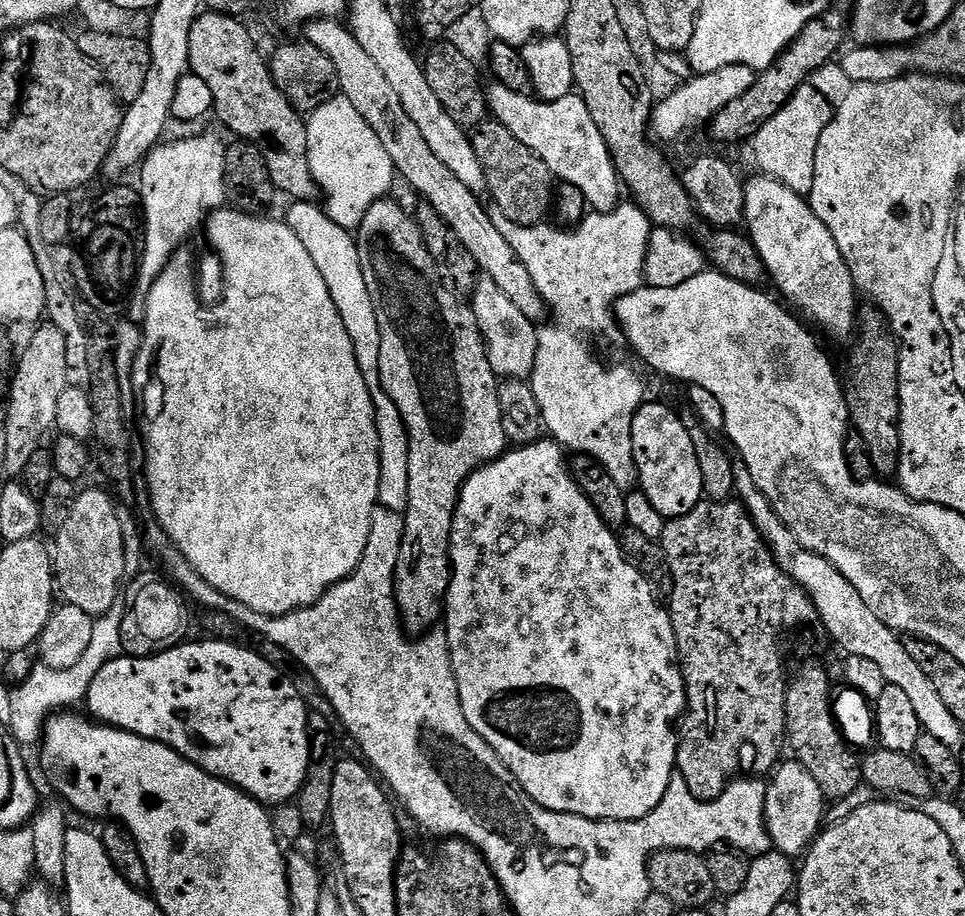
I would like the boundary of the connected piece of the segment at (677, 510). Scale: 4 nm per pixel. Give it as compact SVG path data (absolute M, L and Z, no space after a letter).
M645 402L634 414L632 423L632 441L634 442L634 462L638 477L639 491L654 502L654 510L661 512L666 518L685 516L705 499L702 486L702 469L698 466L698 454L694 454L694 442L690 442L689 425L672 408L664 404Z

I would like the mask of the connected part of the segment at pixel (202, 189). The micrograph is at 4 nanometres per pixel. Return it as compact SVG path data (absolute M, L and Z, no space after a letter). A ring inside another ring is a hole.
M200 134L190 138L184 138L170 144L157 145L141 163L140 184L138 191L143 202L144 214L144 238L141 243L141 255L139 274L136 276L136 288L129 304L128 316L136 324L141 323L145 314L145 303L154 282L161 276L162 270L171 260L173 254L179 251L186 238L193 234L194 230L205 223L209 214L219 211L227 203L225 194L225 154L227 143L222 142L216 134Z

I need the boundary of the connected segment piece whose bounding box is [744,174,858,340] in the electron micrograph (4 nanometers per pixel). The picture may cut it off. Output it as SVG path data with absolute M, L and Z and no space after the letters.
M756 174L744 185L744 224L779 295L801 317L809 316L821 324L826 335L836 340L849 339L858 327L858 289L838 242L834 242L834 234L814 214L811 203L774 177Z

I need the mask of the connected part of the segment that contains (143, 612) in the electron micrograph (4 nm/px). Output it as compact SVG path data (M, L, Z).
M140 574L131 581L132 600L130 599L127 605L121 628L123 655L137 658L156 656L159 652L177 648L189 639L187 608L189 605L185 597L163 575L160 576Z

